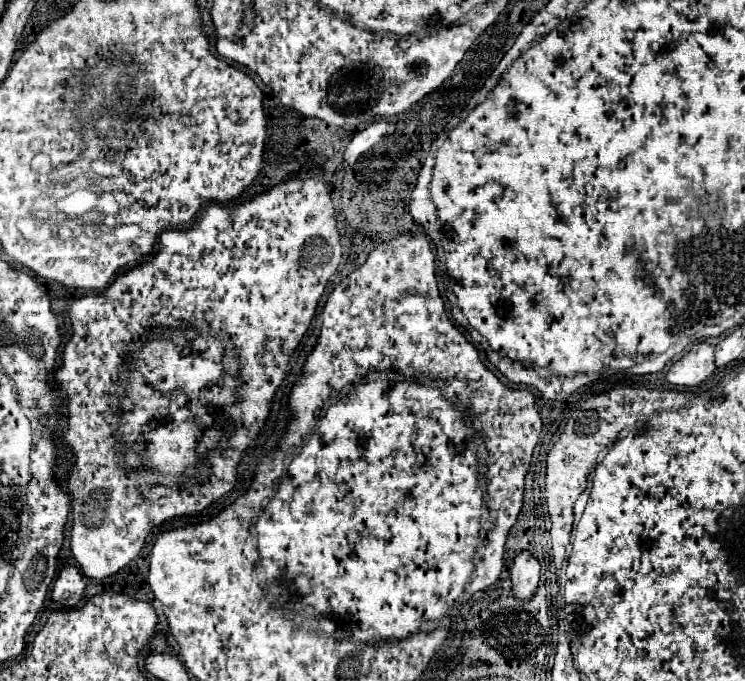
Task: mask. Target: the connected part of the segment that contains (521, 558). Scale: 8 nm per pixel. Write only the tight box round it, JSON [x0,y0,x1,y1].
[510,551,540,601]

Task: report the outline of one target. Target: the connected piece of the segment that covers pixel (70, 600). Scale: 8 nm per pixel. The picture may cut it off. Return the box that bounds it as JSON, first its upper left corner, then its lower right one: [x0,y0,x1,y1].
[52,565,86,607]

